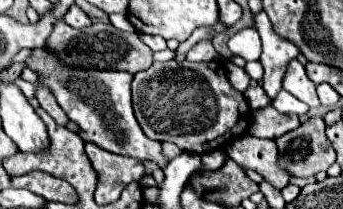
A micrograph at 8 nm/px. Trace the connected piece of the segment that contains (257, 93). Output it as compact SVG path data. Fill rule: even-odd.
M261 86L249 87L245 92L244 96L251 107L251 109L263 108L271 104L268 96Z

